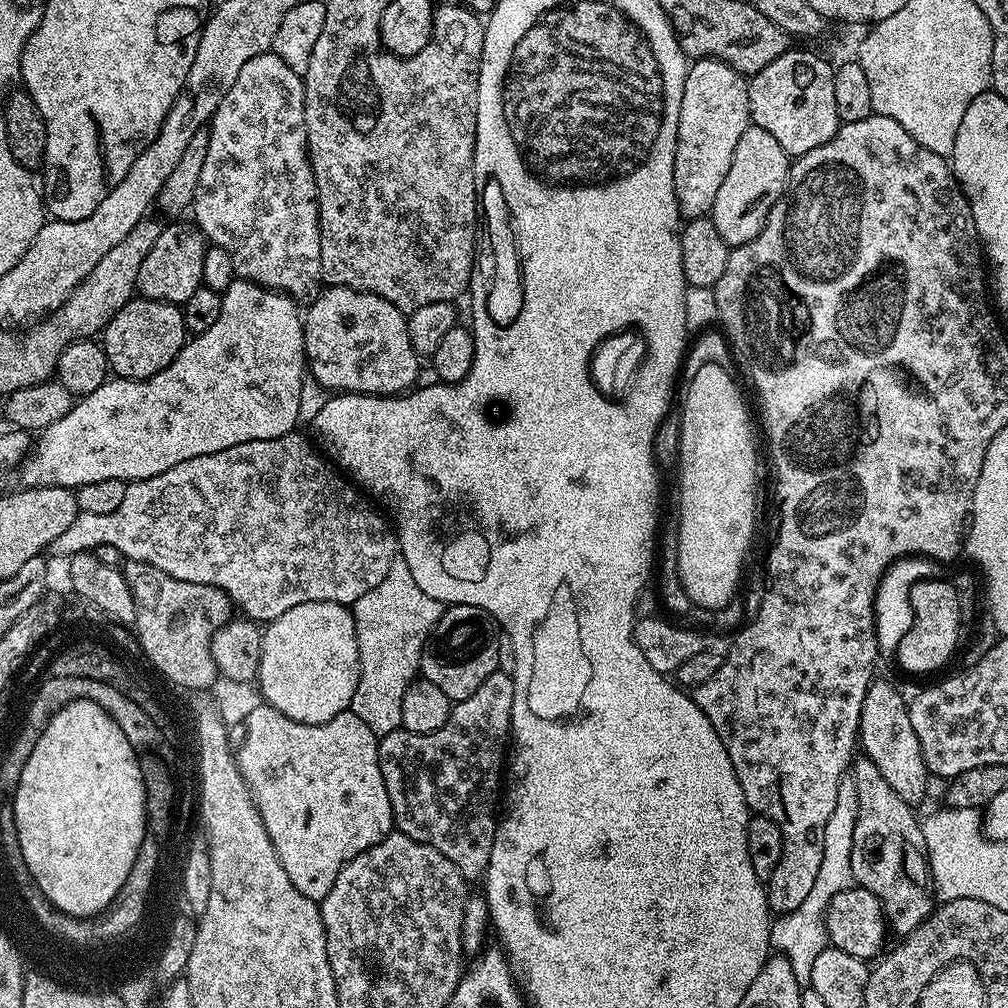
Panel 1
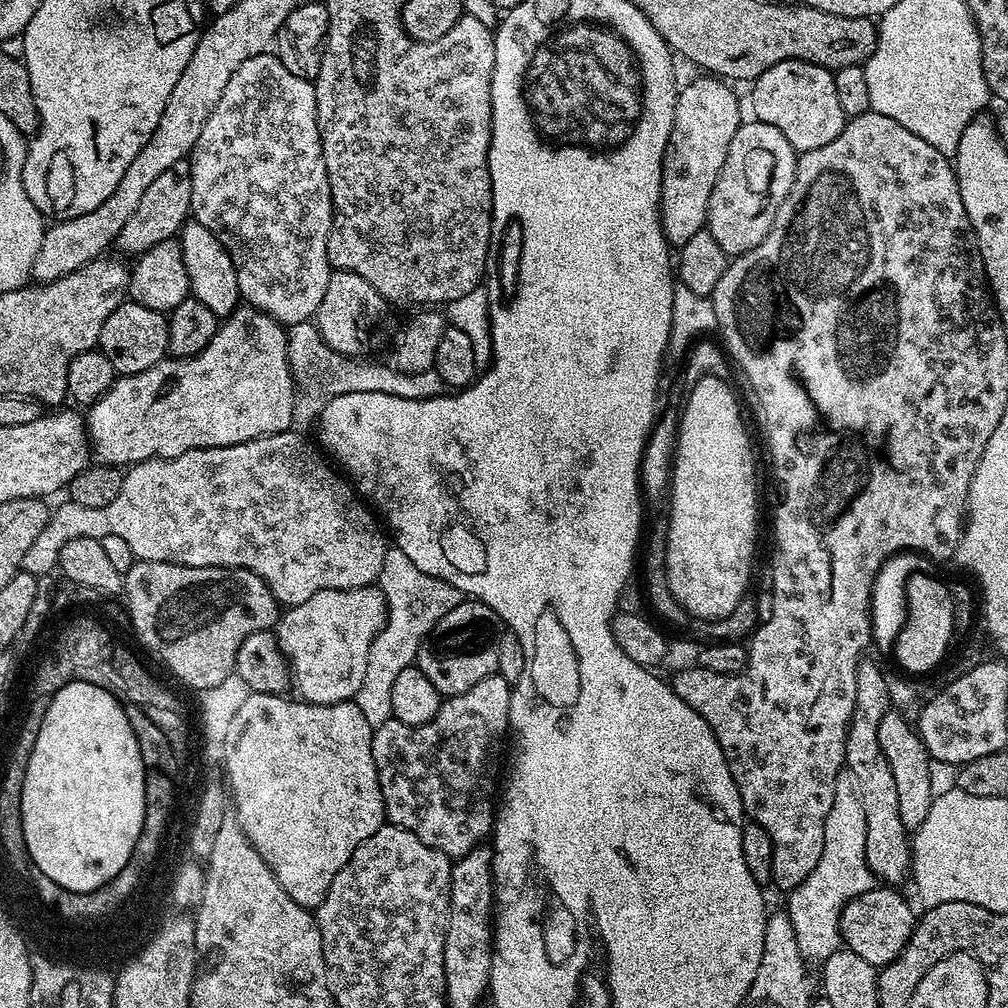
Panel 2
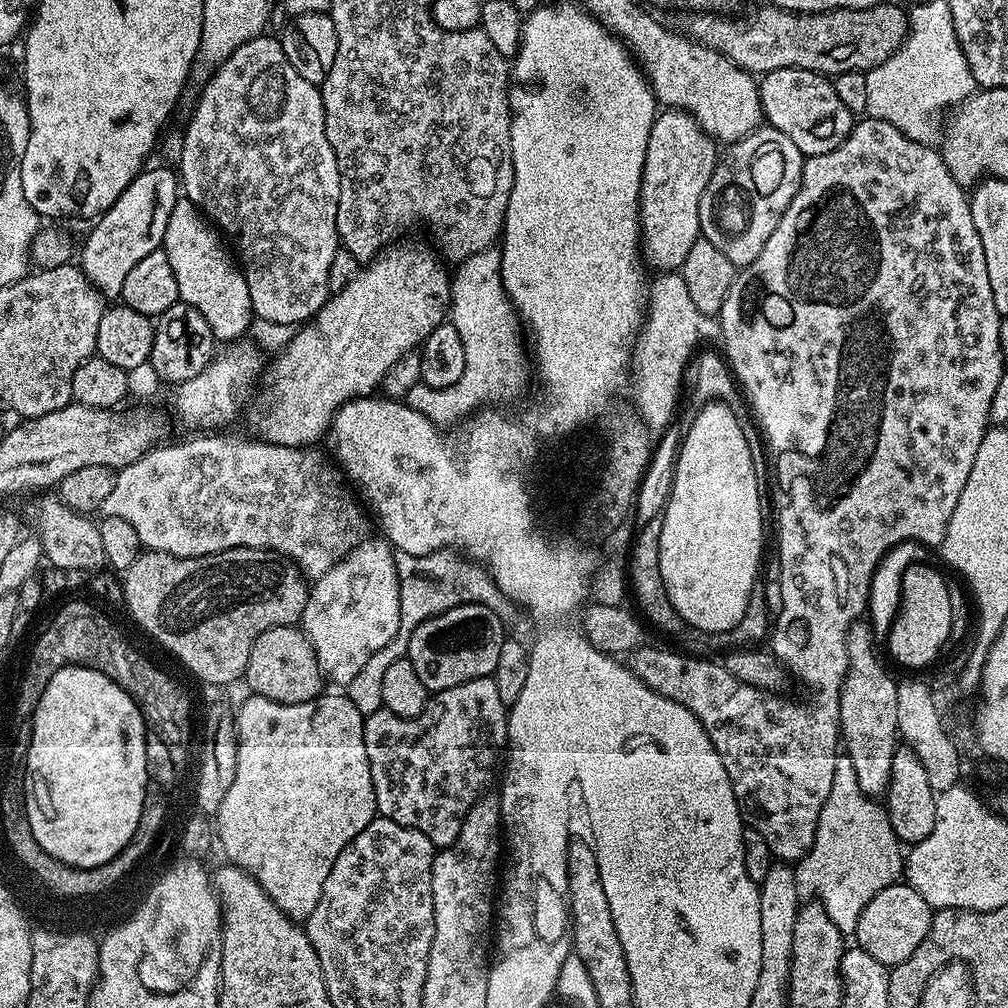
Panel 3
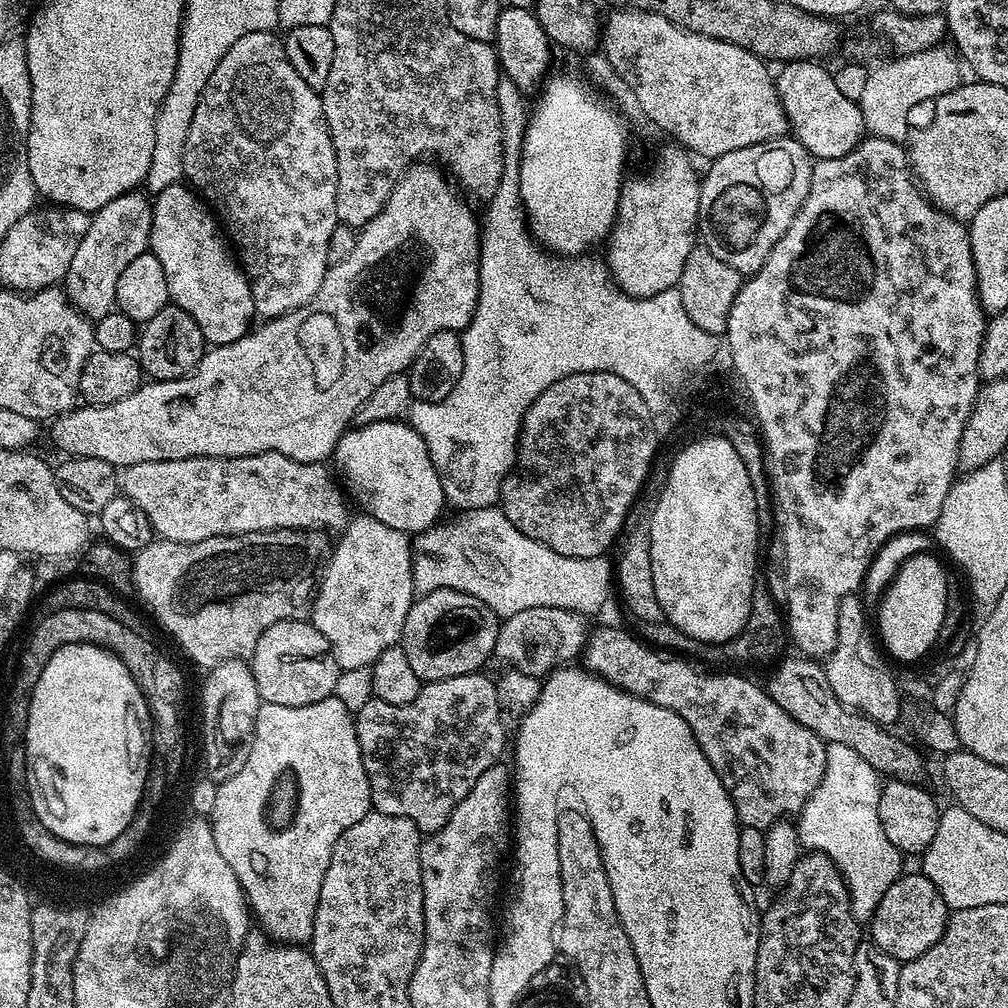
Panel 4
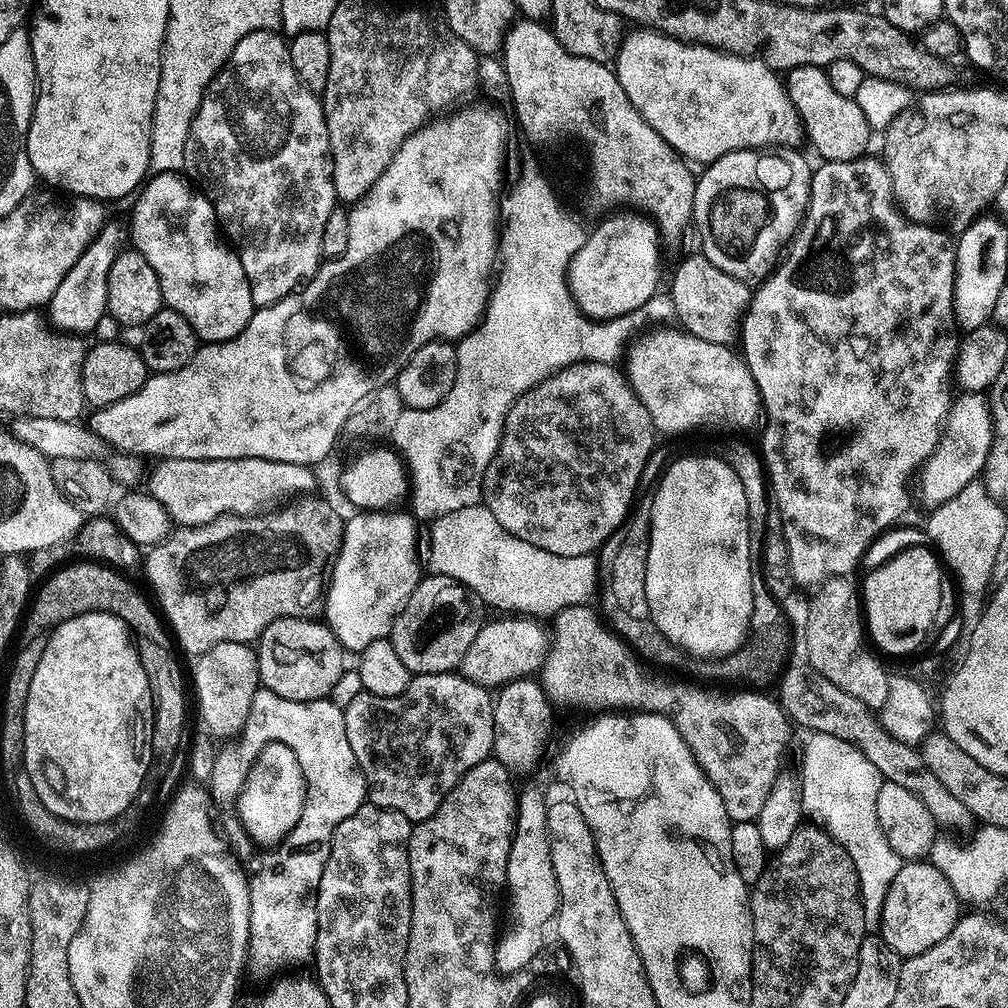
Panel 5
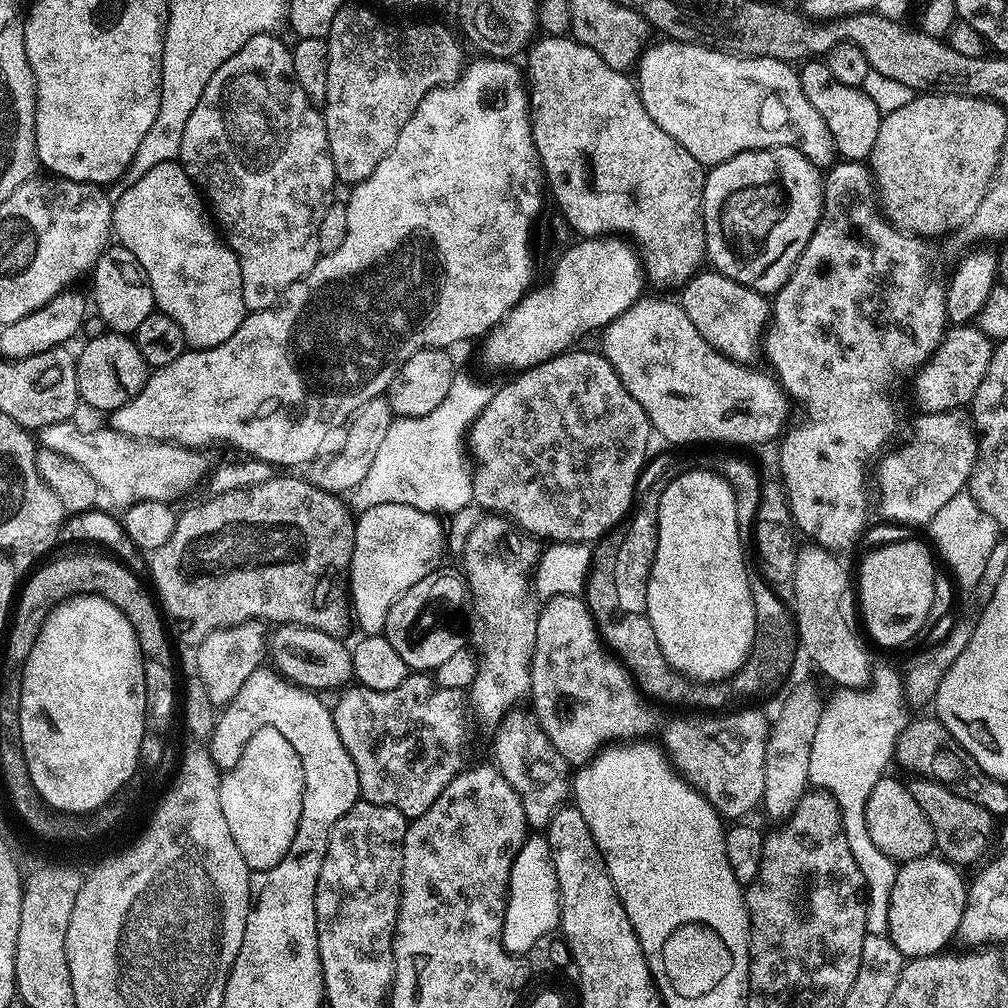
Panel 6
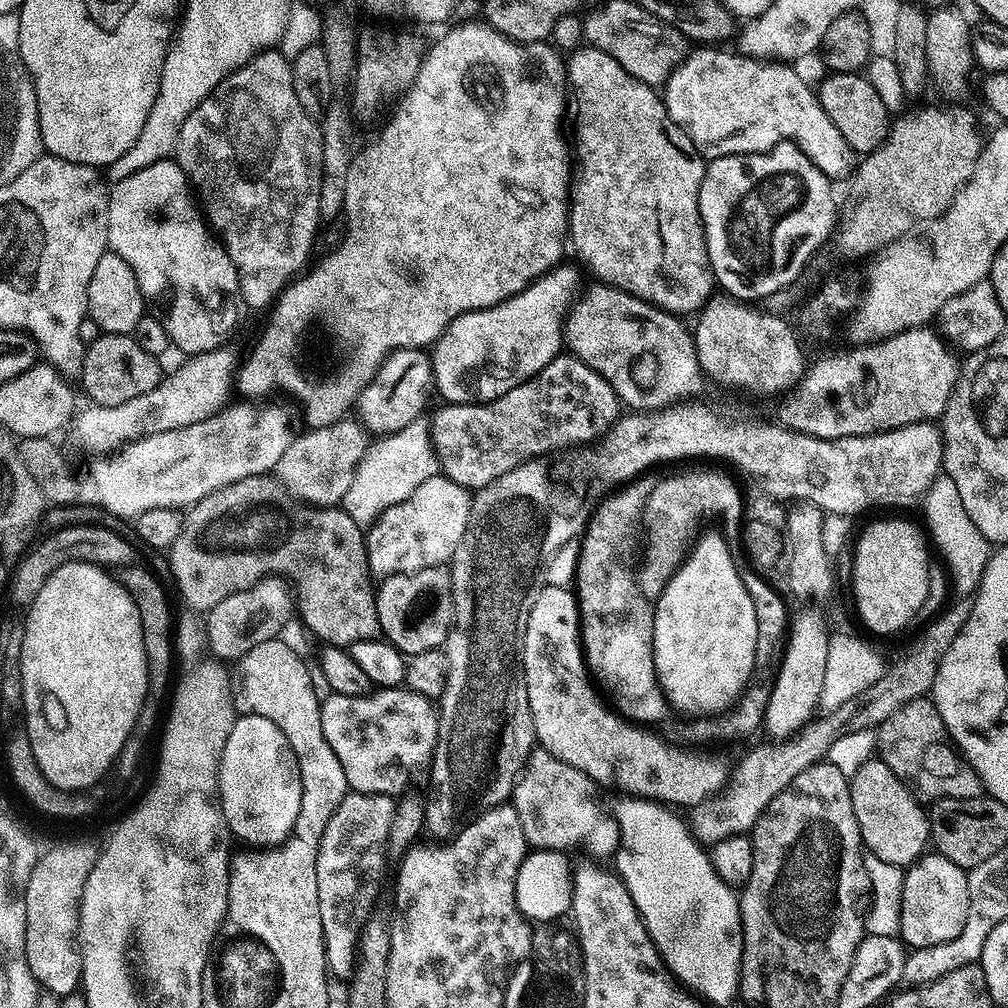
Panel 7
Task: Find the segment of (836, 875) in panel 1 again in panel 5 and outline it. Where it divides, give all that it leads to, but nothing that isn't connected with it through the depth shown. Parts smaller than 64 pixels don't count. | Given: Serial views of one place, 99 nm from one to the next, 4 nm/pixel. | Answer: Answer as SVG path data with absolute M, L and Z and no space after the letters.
M812 732L809 737L804 744L804 761L798 769L805 817L824 820L820 821L823 827L844 847L846 854L850 854L860 879L864 927L879 929L886 890L890 890L890 882L894 882L902 863L900 856L890 850L890 842L886 842L878 826L876 803L882 783L881 769L842 738L821 732Z

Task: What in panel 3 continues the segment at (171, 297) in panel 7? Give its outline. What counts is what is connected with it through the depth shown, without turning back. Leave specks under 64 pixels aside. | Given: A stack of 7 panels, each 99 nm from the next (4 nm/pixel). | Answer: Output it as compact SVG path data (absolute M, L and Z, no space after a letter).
M186 198L177 199L166 222L162 251L166 258L170 258L180 300L194 306L206 318L217 341L239 341L247 333L254 317L250 286L246 286L244 273L240 271L225 237L213 227L194 202Z

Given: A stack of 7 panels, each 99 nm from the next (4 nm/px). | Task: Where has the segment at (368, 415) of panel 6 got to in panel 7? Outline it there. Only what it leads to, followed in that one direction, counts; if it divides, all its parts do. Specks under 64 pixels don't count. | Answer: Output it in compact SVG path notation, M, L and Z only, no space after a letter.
M345 418L325 428L308 428L286 446L286 454L274 472L281 484L298 500L321 506L341 503L354 482L356 467L362 462L370 443L370 432L359 419Z

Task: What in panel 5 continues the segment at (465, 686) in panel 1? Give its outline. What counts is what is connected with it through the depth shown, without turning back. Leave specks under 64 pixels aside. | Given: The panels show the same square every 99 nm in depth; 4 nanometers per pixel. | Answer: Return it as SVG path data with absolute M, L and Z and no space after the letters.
M428 574L410 594L403 610L392 623L390 637L398 658L413 674L438 674L459 669L470 642L479 634L486 617L479 596L454 578Z

